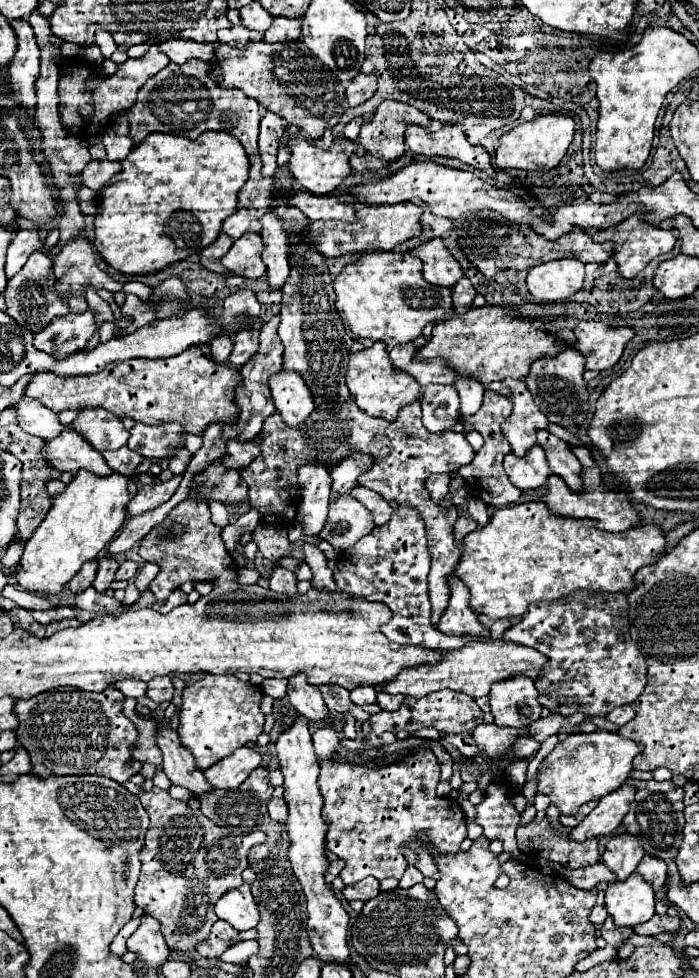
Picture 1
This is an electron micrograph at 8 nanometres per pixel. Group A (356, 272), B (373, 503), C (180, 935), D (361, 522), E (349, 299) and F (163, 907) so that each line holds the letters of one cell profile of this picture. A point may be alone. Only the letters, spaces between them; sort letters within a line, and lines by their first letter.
A E
B
C F
D

